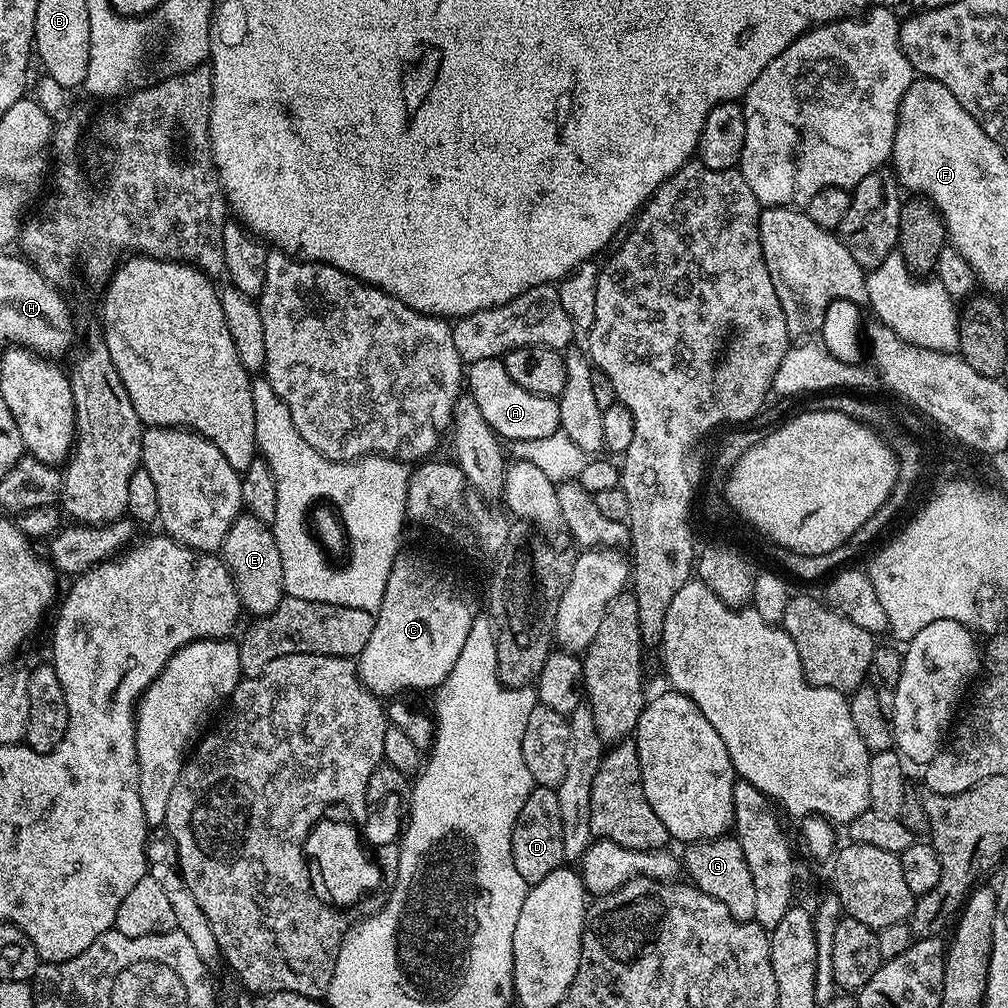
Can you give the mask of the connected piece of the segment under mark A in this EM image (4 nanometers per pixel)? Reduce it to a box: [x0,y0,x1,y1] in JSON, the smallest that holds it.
[466,358,560,442]

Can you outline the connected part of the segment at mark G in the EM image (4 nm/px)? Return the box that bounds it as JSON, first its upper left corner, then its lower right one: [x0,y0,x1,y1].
[682,835,755,921]

